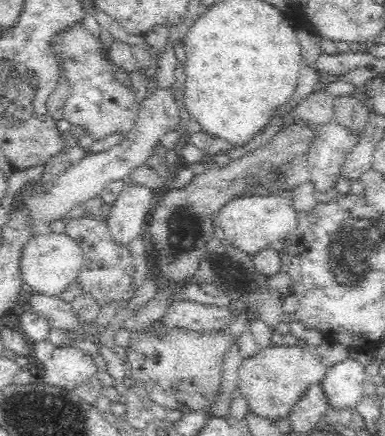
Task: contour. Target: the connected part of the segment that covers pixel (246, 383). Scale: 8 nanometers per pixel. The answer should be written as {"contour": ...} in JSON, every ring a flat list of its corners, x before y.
{"contour":[[278,343,259,350,255,357,244,360,239,365,238,384,252,411,277,420,289,415,309,387,321,383,328,368,315,349]]}

